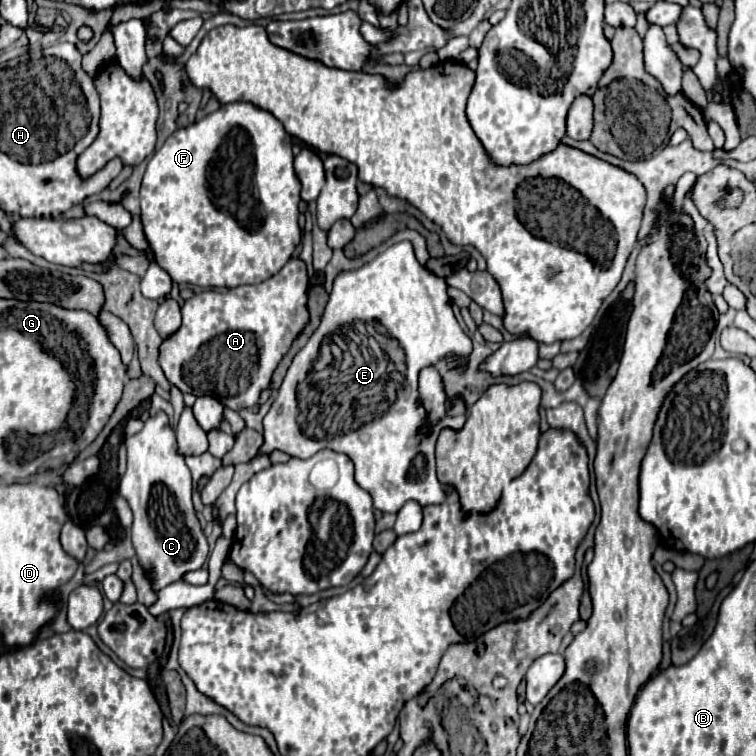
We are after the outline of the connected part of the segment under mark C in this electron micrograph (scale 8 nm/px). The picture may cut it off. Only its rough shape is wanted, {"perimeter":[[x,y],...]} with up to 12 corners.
{"perimeter":[[166,412],[126,440],[120,494],[160,590],[208,542]]}

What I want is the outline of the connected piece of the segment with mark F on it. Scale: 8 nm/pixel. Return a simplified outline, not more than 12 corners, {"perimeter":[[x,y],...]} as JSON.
{"perimeter":[[248,102],[176,130],[140,188],[178,284],[300,244],[292,138]]}

